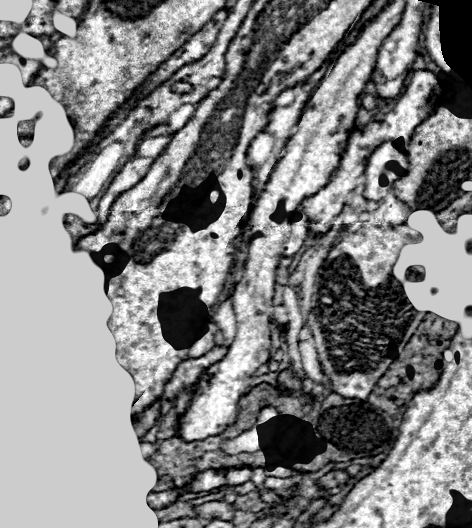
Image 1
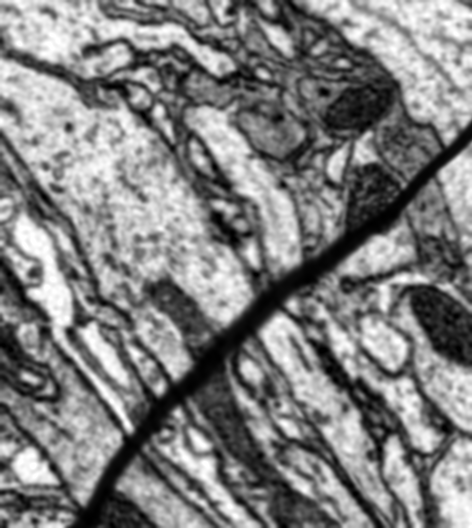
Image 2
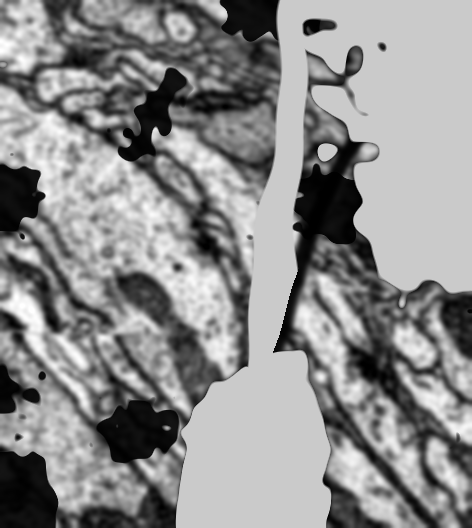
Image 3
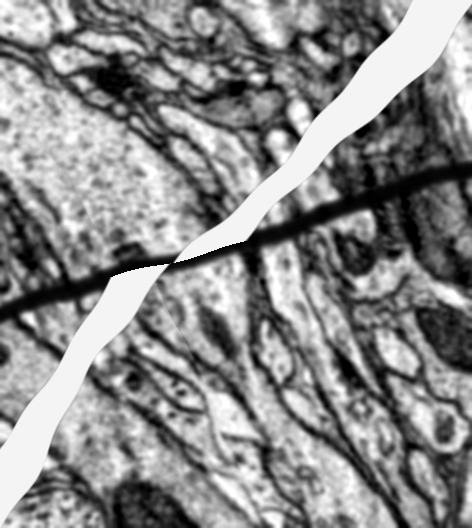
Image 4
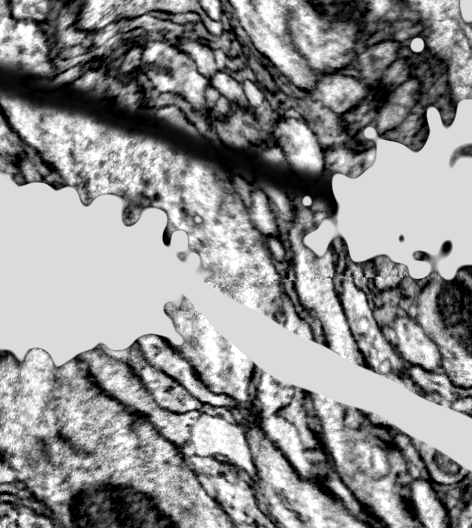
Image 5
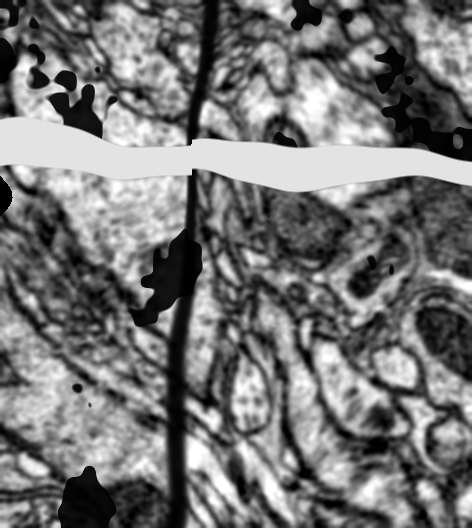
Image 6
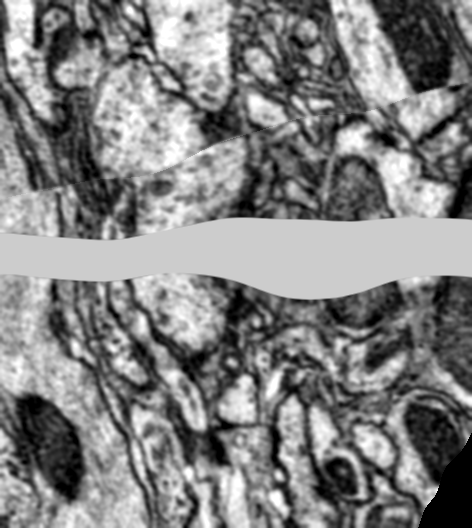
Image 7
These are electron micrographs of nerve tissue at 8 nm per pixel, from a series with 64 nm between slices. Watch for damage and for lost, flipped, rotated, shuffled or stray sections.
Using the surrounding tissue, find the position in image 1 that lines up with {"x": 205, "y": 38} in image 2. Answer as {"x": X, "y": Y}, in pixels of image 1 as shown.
{"x": 193, "y": 500}

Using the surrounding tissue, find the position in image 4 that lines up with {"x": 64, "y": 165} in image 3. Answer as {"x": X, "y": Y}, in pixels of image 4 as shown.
{"x": 71, "y": 137}

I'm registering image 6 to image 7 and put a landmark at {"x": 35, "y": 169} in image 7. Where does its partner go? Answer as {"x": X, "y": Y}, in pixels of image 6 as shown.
{"x": 47, "y": 316}

